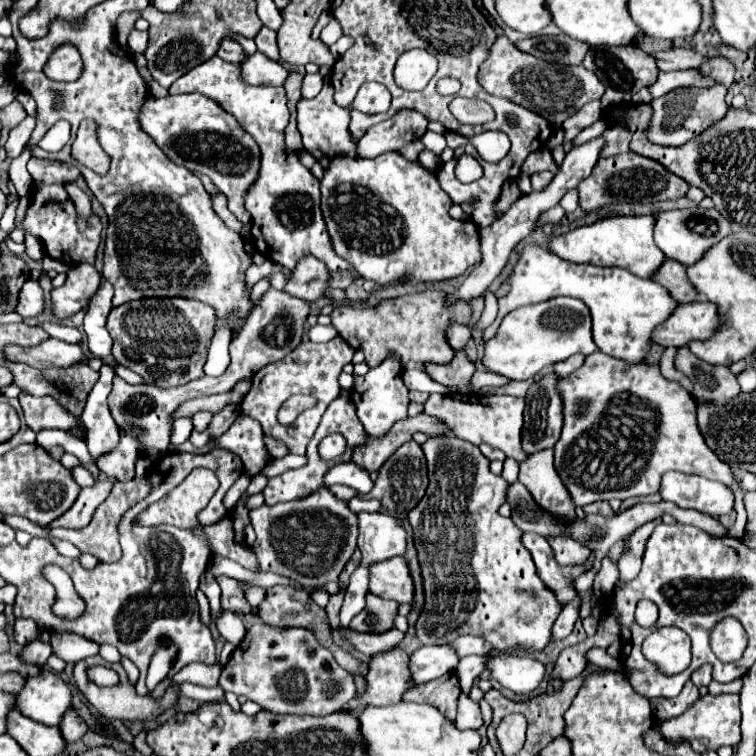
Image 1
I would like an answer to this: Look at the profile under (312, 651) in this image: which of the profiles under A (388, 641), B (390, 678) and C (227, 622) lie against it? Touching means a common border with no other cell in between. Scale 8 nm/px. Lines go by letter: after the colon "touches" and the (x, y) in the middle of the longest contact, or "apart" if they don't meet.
A: apart
B: touches (348, 700)
C: touches (243, 639)

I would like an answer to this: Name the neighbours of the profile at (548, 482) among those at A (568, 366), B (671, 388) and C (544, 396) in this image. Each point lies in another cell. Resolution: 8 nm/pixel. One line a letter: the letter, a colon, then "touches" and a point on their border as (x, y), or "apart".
A: apart
B: touches (561, 479)
C: touches (540, 451)

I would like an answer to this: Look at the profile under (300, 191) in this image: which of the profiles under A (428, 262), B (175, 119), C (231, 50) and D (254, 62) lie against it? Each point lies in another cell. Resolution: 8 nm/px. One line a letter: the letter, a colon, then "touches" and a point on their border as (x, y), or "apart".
A: touches (327, 231)
B: touches (241, 128)
C: touches (225, 59)
D: touches (252, 84)

